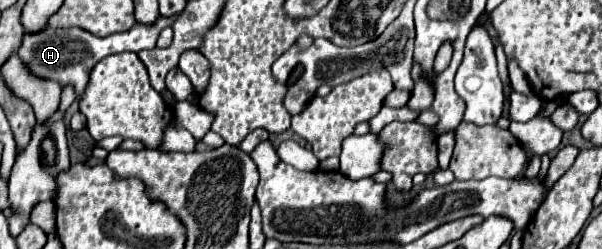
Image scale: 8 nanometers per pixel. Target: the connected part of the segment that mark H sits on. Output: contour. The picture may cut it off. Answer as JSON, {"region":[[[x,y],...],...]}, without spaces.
{"region":[[[159,16],[159,20],[155,20],[155,24],[139,24],[137,22],[131,30],[121,32],[121,34],[115,32],[105,38],[91,36],[91,32],[83,32],[83,28],[51,28],[51,26],[47,26],[41,32],[27,32],[21,40],[17,54],[23,60],[23,64],[31,70],[31,74],[45,78],[45,80],[55,80],[61,84],[61,88],[71,84],[79,98],[79,96],[83,96],[83,92],[87,88],[89,72],[93,70],[93,66],[99,60],[103,60],[109,54],[117,54],[117,52],[139,52],[145,48],[147,50],[155,48],[159,32],[163,28],[171,26],[173,22],[175,22],[175,16]]]}

